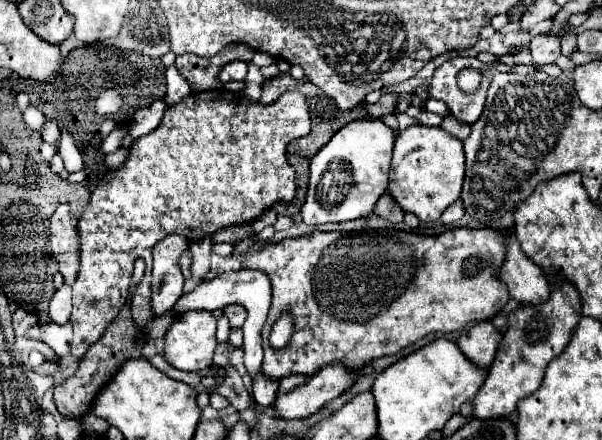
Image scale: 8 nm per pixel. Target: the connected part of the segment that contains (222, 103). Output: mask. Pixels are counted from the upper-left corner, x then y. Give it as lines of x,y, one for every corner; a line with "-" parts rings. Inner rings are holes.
226,89
192,93
186,105
178,103
166,109
162,123
150,133
136,139
122,169
109,170
91,194
90,203
78,221
80,237
80,271
72,285
74,309
74,341
72,355
82,357
86,349
100,339
108,323
126,303
132,267
138,257
146,261
142,293
150,293
150,253
156,241
170,233
184,235
190,241
208,237
218,229
254,221
276,201
292,201
296,193
294,167
286,159
286,145
310,133
310,115
306,99
300,91
284,93
272,105
252,103
244,95
234,95

